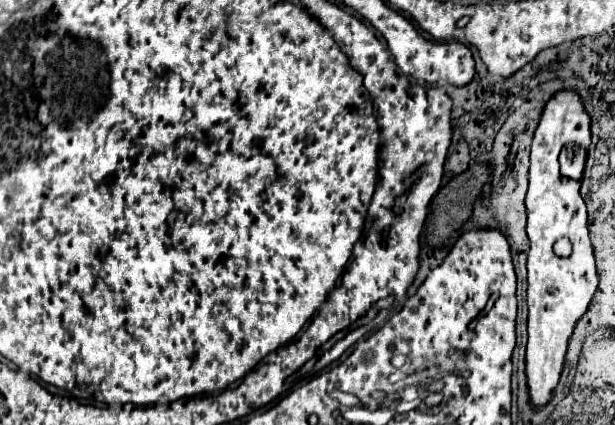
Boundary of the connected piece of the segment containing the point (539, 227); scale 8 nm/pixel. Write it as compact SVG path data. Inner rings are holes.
M563 89L557 91L549 101L547 107L543 107L543 115L539 119L539 125L535 129L533 135L533 145L531 145L531 169L529 169L529 193L525 199L527 205L527 235L531 241L531 249L529 249L529 261L527 261L527 305L529 305L529 319L527 319L527 327L529 327L529 341L527 341L527 355L525 355L525 363L527 363L527 387L529 387L529 397L531 397L531 405L535 409L541 409L543 405L547 405L553 399L555 387L559 383L561 371L563 371L563 363L565 363L565 353L567 353L567 345L569 339L573 335L573 329L577 325L577 321L585 315L595 291L597 291L597 269L595 269L595 259L593 259L593 249L591 249L591 241L587 235L587 209L585 209L585 201L579 195L579 187L581 187L581 179L567 179L559 173L559 153L561 149L567 145L575 145L581 143L583 147L589 147L591 143L591 117L583 107L583 99L579 97L579 93L575 89ZM561 237L569 237L573 243L573 255L569 259L561 259L555 255L553 251L553 243Z

